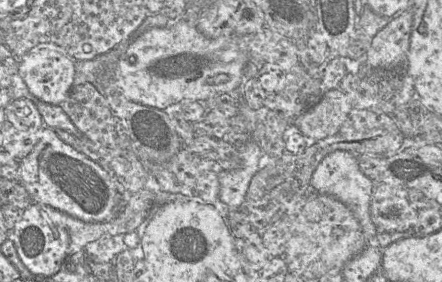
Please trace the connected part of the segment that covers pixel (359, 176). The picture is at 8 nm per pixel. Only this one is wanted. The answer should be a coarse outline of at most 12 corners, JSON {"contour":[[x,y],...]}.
{"contour":[[344,150],[325,156],[311,187],[348,206],[366,245],[386,248],[414,236],[382,232],[370,214],[375,182],[357,156]]}

